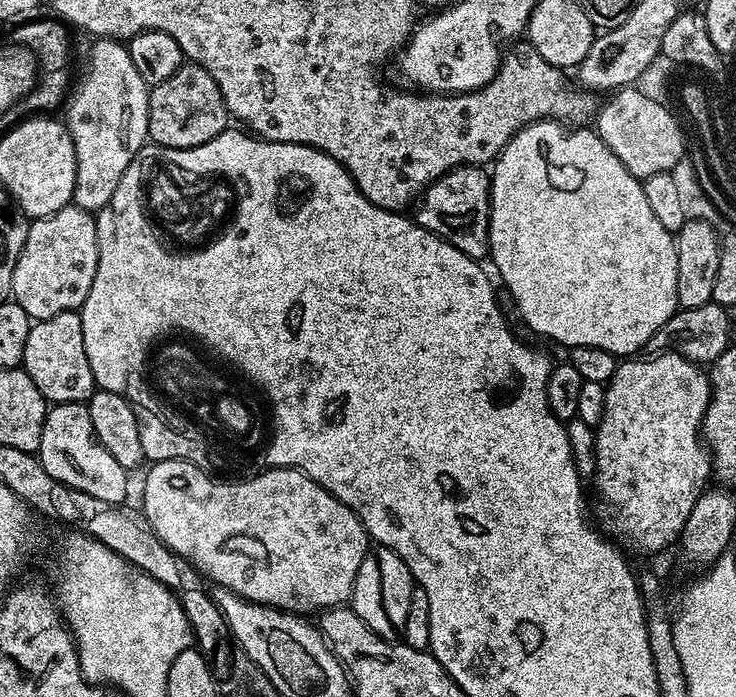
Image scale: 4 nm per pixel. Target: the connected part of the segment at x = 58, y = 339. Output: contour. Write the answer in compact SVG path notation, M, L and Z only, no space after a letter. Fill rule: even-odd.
M79 311L54 314L54 318L37 320L31 325L26 334L26 346L22 370L38 386L45 401L52 404L83 404L97 391L94 370L90 370L90 358L86 358L86 342L82 342L82 318Z

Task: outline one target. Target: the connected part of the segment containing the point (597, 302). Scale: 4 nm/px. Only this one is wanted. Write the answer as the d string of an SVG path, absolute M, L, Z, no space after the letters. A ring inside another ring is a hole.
M536 120L518 130L506 142L490 168L492 181L492 201L488 215L488 250L490 261L496 267L502 283L508 287L520 316L540 336L548 340L557 340L560 346L569 349L578 346L598 346L598 350L606 350L617 358L628 358L639 353L644 344L657 332L672 315L678 311L678 254L673 233L658 222L649 204L646 203L644 185L618 162L618 158L602 142L596 131L588 126L568 127L558 120Z

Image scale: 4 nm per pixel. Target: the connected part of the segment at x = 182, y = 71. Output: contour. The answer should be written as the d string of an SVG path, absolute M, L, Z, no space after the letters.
M185 62L166 82L151 85L148 93L148 139L164 150L193 148L210 142L219 132L229 127L228 107L224 105L218 82L202 70L202 66Z

